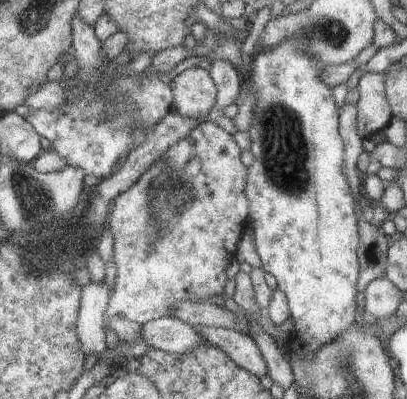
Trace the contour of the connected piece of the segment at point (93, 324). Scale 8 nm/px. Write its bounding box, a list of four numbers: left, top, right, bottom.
[77,283,112,358]

